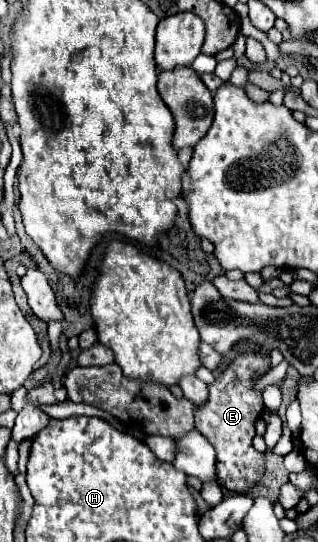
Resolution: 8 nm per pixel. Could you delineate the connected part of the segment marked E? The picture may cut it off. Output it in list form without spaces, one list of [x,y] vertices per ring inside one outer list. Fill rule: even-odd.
[[[242,351],[236,359],[230,361],[230,365],[216,377],[216,381],[212,385],[208,385],[208,399],[204,405],[200,405],[194,413],[196,419],[196,429],[212,443],[212,447],[216,449],[216,477],[220,487],[226,487],[228,491],[236,491],[236,493],[248,493],[264,475],[264,455],[258,453],[252,447],[252,439],[254,439],[254,425],[256,419],[260,419],[262,411],[264,411],[264,401],[262,401],[262,391],[256,389],[256,383],[272,369],[270,363],[270,355],[266,351]]]

